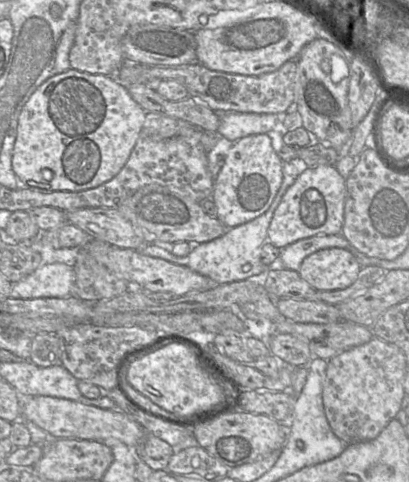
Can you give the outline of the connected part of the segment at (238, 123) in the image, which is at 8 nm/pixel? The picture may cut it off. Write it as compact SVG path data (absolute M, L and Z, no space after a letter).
M226 112L218 113L220 124L217 131L219 137L224 137L231 142L262 133L270 133L282 127L282 115L284 114L257 114Z

